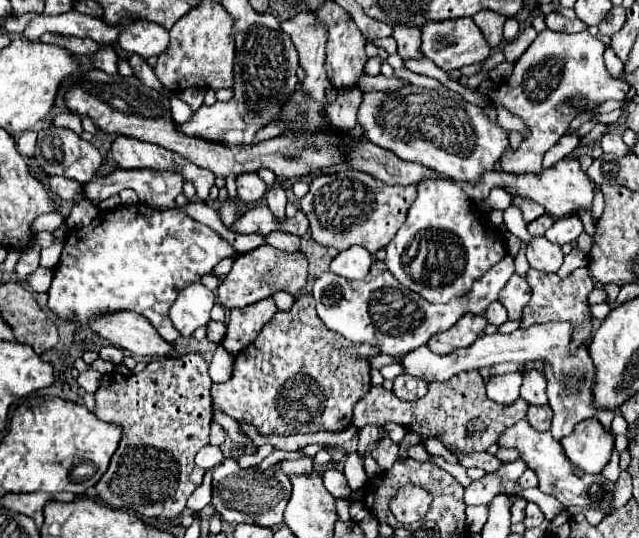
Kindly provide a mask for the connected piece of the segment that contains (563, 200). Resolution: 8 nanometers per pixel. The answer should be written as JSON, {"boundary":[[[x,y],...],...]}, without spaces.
{"boundary":[[[559,160],[555,166],[551,166],[549,170],[543,170],[537,176],[533,176],[533,174],[489,172],[489,176],[485,176],[483,182],[485,182],[487,188],[503,186],[511,194],[527,196],[527,198],[541,204],[553,218],[569,216],[569,214],[577,212],[579,208],[591,208],[593,196],[595,196],[595,188],[597,188],[597,184],[593,180],[589,180],[589,176],[581,170],[579,160]]]}

